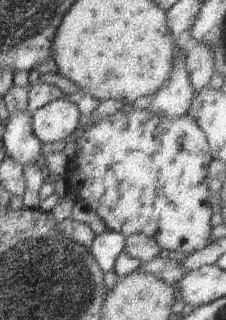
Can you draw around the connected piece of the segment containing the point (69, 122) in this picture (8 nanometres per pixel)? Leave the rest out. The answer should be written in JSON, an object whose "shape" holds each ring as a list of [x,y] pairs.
{"shape":[[[59,97],[31,114],[33,133],[42,144],[65,140],[77,129],[82,117],[68,97]]]}

